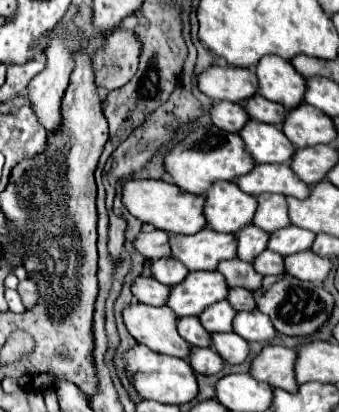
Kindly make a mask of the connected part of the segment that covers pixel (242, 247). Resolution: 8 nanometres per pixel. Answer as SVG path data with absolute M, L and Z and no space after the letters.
M248 224L234 236L238 240L238 258L244 262L252 262L262 250L266 250L270 234L254 224Z

